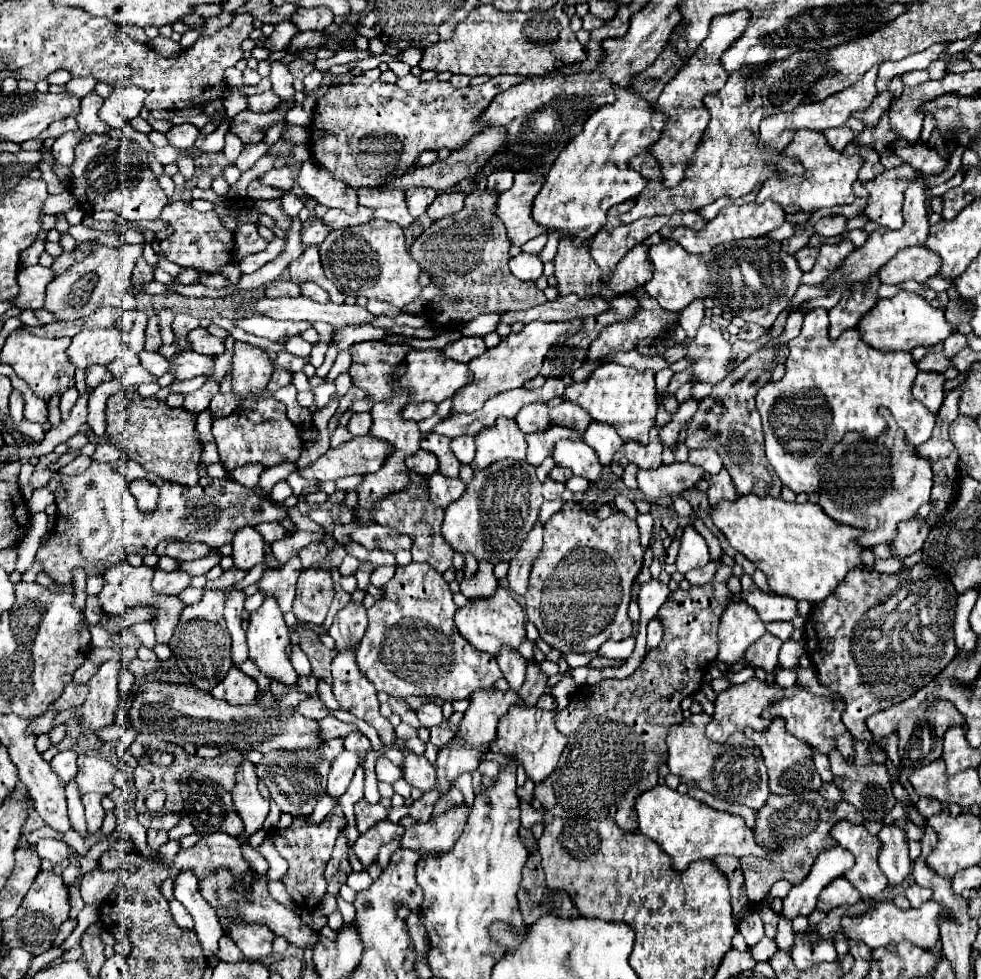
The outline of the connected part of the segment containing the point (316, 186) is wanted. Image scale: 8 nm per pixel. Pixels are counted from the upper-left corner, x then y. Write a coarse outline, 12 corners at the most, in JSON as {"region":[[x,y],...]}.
{"region":[[304,162],[298,186],[326,208],[356,214],[358,192]]}

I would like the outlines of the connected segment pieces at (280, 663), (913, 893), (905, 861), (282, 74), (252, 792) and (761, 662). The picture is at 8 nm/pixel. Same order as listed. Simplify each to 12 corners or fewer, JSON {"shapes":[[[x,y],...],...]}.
{"shapes":[[[266,598],[252,612],[250,660],[264,676],[294,688],[298,674],[282,612]],[[918,884],[906,888],[912,908],[932,898],[932,890]],[[896,826],[878,834],[878,866],[890,886],[912,872],[908,838]],[[272,62],[272,92],[294,100],[294,76],[282,62]],[[254,764],[238,768],[232,790],[236,814],[244,822],[240,840],[262,828],[270,804],[256,788]],[[764,634],[744,660],[750,668],[772,674],[782,640]]]}

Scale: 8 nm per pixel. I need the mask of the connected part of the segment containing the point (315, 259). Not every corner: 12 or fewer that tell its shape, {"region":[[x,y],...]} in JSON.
{"region":[[318,248],[302,252],[290,266],[292,280],[312,280],[336,304],[344,294],[324,276]]}

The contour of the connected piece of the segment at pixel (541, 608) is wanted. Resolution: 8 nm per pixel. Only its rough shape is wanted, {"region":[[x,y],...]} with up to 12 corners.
{"region":[[564,502],[526,616],[562,654],[632,636],[638,526]]}

